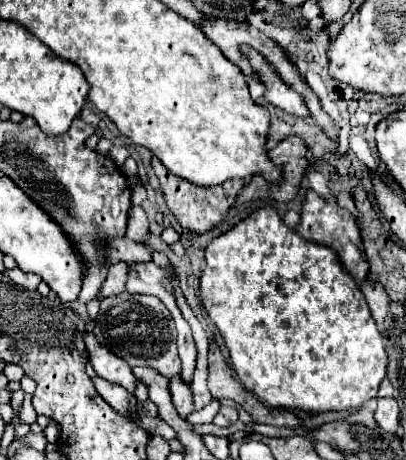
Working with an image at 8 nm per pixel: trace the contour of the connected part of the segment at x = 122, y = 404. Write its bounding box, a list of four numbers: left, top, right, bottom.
[92,377,136,415]

